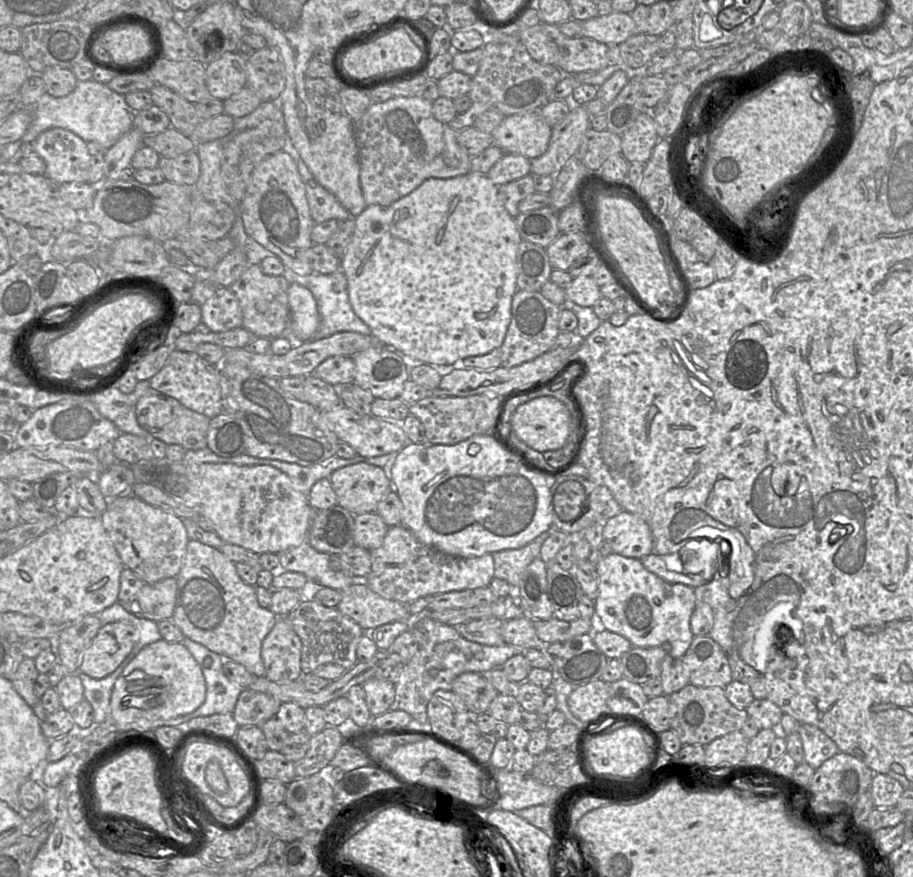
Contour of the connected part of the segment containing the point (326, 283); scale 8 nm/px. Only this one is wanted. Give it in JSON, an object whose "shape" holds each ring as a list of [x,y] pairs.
{"shape":[[[345,273],[291,275],[291,281],[307,287],[318,307],[320,325],[313,338],[325,338],[338,332],[371,334],[371,330],[354,312],[348,296]]]}

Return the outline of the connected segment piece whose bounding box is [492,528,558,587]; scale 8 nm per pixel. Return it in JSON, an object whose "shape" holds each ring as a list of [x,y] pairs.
{"shape":[[[550,528],[521,548],[493,553],[494,577],[505,580],[511,586],[516,587],[521,573],[535,558],[539,557],[543,542],[554,531],[558,530]]]}

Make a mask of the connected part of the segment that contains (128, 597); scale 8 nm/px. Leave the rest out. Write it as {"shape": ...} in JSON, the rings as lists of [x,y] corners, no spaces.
{"shape":[[[128,568],[121,572],[117,602],[137,617],[155,622],[171,619],[176,595],[175,578],[148,583]]]}

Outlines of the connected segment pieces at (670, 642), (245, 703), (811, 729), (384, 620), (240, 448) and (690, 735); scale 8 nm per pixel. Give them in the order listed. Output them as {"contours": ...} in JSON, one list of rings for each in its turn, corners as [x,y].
{"contours":[[[[616,553],[603,557],[596,565],[598,592],[594,600],[595,622],[601,628],[619,634],[634,647],[663,647],[668,655],[682,658],[691,645],[694,634],[690,619],[696,608],[694,588],[671,584],[649,572],[640,559]]],[[[245,689],[238,698],[232,716],[240,727],[260,726],[276,716],[280,705],[280,701],[271,695]]],[[[799,723],[796,732],[802,742],[805,763],[815,770],[840,752],[835,742],[816,726]]],[[[366,579],[342,590],[336,608],[363,630],[372,630],[394,621],[405,621],[410,616],[408,604],[378,595],[368,586]]],[[[228,414],[211,418],[207,432],[207,449],[222,457],[245,454],[244,436],[239,420]]],[[[688,684],[681,690],[668,696],[671,729],[681,739],[683,745],[707,745],[715,739],[742,728],[748,714],[745,709],[733,706],[719,687],[697,687]]]]}

